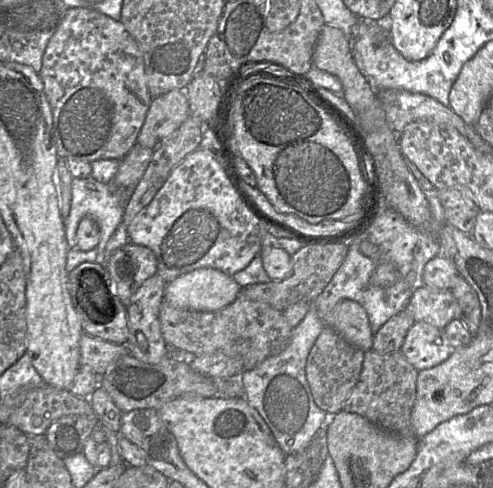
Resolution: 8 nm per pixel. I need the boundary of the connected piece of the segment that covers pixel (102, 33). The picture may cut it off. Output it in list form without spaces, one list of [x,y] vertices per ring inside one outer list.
[[[69,8],[56,32],[48,42],[42,59],[42,67],[39,75],[44,84],[44,91],[53,113],[53,130],[56,150],[59,158],[76,159],[92,163],[97,160],[117,159],[121,160],[136,144],[140,130],[144,124],[152,96],[149,93],[144,70],[142,54],[133,37],[125,26],[103,13],[92,8]]]

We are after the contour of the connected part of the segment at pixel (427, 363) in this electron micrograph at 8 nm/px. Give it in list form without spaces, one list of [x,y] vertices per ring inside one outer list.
[[[415,322],[407,332],[400,352],[417,371],[446,361],[454,352],[444,328]]]

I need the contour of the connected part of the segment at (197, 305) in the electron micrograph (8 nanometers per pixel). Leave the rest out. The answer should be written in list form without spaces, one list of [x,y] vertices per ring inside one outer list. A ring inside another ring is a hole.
[[[200,268],[166,283],[164,301],[181,309],[214,312],[231,304],[241,289],[220,270]]]

